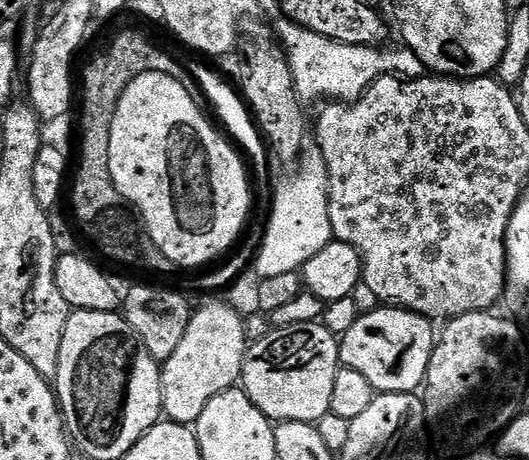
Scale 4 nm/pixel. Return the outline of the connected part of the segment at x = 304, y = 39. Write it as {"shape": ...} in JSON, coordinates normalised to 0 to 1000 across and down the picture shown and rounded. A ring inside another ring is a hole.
{"shape":[[[524,37],[522,74],[527,98],[544,122],[544,137],[556,165],[560,202],[569,215],[605,213],[603,217],[641,217],[667,224],[688,204],[688,196],[724,161],[745,161],[750,170],[775,172],[803,167],[798,130],[781,109],[749,96],[743,109],[709,100],[664,100],[624,87],[597,74],[548,41]]]}

